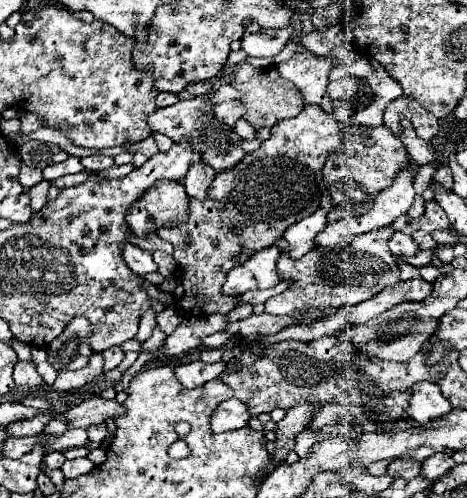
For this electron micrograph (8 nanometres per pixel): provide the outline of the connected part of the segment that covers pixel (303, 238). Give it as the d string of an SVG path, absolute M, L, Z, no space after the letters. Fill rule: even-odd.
M317 208L311 216L303 218L301 222L289 226L283 234L283 238L289 242L289 254L295 258L305 256L315 248L315 236L323 232L327 226L327 210Z

